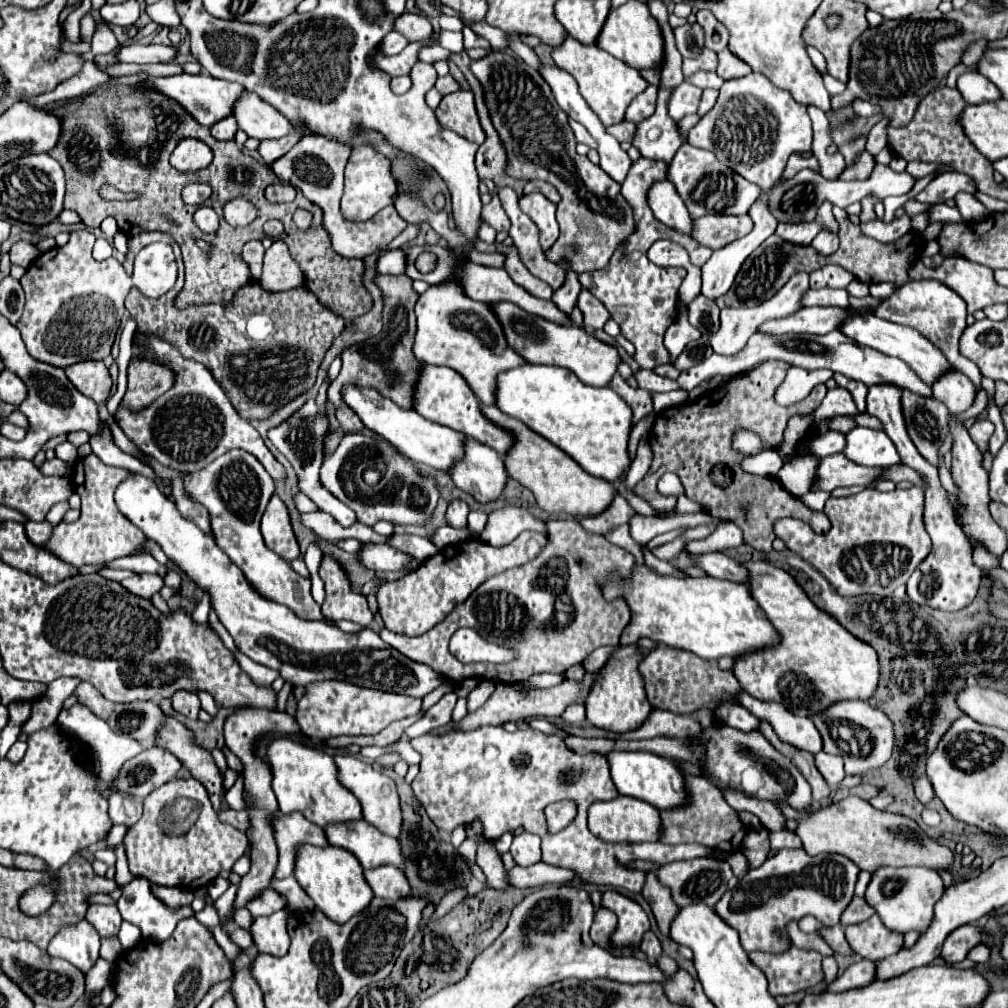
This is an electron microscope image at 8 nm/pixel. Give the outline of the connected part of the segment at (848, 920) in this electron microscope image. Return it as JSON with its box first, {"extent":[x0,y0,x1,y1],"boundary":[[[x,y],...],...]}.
{"extent":[840,896,874,926],"boundary":[[[854,896],[850,906],[844,910],[840,924],[844,924],[844,926],[848,926],[848,924],[860,924],[862,920],[868,920],[872,914],[874,914],[874,908],[868,906],[864,898]]]}

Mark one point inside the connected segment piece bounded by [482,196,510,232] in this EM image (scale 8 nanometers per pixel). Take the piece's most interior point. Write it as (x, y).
(493, 212)

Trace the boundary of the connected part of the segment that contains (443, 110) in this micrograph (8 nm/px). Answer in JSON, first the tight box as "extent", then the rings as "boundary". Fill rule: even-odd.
{"extent":[436,90,486,144],"boundary":[[[458,90],[458,92],[444,96],[444,102],[442,102],[442,106],[438,106],[436,114],[438,114],[440,124],[444,124],[444,128],[454,130],[456,134],[460,134],[476,144],[484,142],[486,136],[478,122],[478,114],[474,108],[474,96],[470,90],[468,92]]]}

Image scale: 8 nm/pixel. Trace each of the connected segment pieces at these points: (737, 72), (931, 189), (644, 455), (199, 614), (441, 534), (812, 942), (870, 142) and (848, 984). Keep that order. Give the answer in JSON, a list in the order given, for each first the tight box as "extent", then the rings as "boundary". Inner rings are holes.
[{"extent":[716,50,752,80],"boundary":[[[724,50],[718,54],[718,68],[716,68],[716,74],[722,78],[722,80],[732,80],[732,78],[742,78],[746,74],[750,74],[752,70],[742,62],[742,60],[736,60],[736,56],[732,56],[732,52]]]},{"extent":[914,172,976,204],"boundary":[[[946,172],[944,176],[936,176],[914,200],[924,204],[942,204],[954,198],[958,192],[976,192],[972,180],[960,172]]]},{"extent":[626,438,652,488],"boundary":[[[648,438],[639,441],[636,458],[632,462],[627,472],[626,487],[634,488],[634,486],[644,477],[652,461],[652,450],[648,444]]]},{"extent":[192,591,210,622],"boundary":[[[207,591],[203,593],[202,600],[200,600],[200,604],[196,606],[196,610],[192,612],[192,618],[196,620],[196,622],[202,622],[202,620],[208,620],[208,612],[210,612],[210,595]]]},{"extent":[432,526,470,548],"boundary":[[[444,526],[444,528],[438,528],[436,534],[432,536],[432,542],[436,544],[436,548],[444,548],[448,544],[454,544],[454,542],[460,542],[460,540],[468,540],[470,538],[470,528],[464,526],[464,528],[452,528],[452,526]]]},{"extent":[788,921,834,956],"boundary":[[[792,921],[788,924],[788,933],[790,940],[794,942],[794,946],[798,946],[798,948],[812,948],[812,950],[820,952],[822,956],[834,956],[834,952],[820,940],[820,936],[800,932],[797,922]]]},{"extent":[866,120,888,156],"boundary":[[[882,120],[882,122],[878,122],[872,130],[870,130],[870,134],[868,134],[868,140],[866,140],[866,150],[872,154],[872,156],[876,156],[884,146],[886,146],[886,140],[884,140],[884,132],[882,132],[882,128],[886,128],[888,126],[888,120]]]},{"extent":[824,960,876,992],"boundary":[[[860,960],[856,964],[852,964],[842,976],[838,976],[832,984],[824,986],[824,990],[828,992],[842,992],[842,990],[848,990],[848,988],[856,988],[856,986],[868,986],[872,980],[874,980],[874,974],[876,974],[876,968],[874,968],[874,962],[870,960]]]}]

